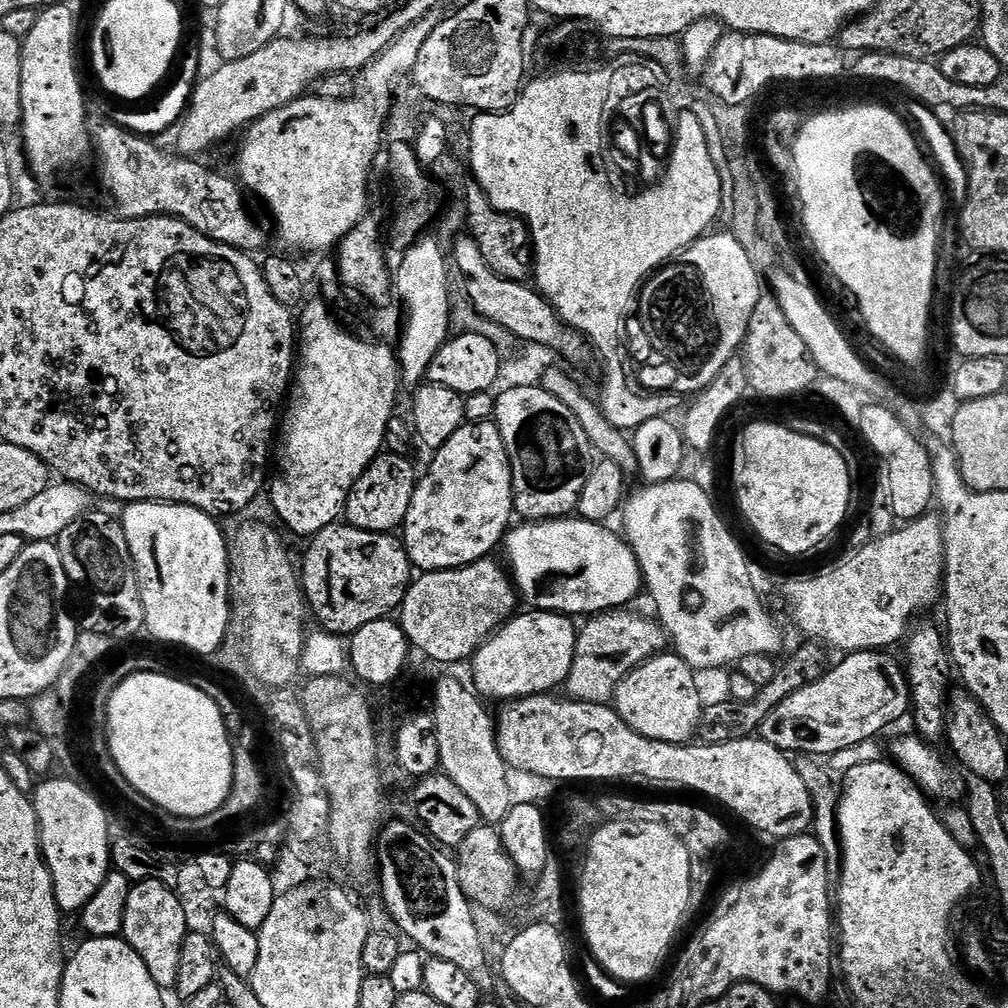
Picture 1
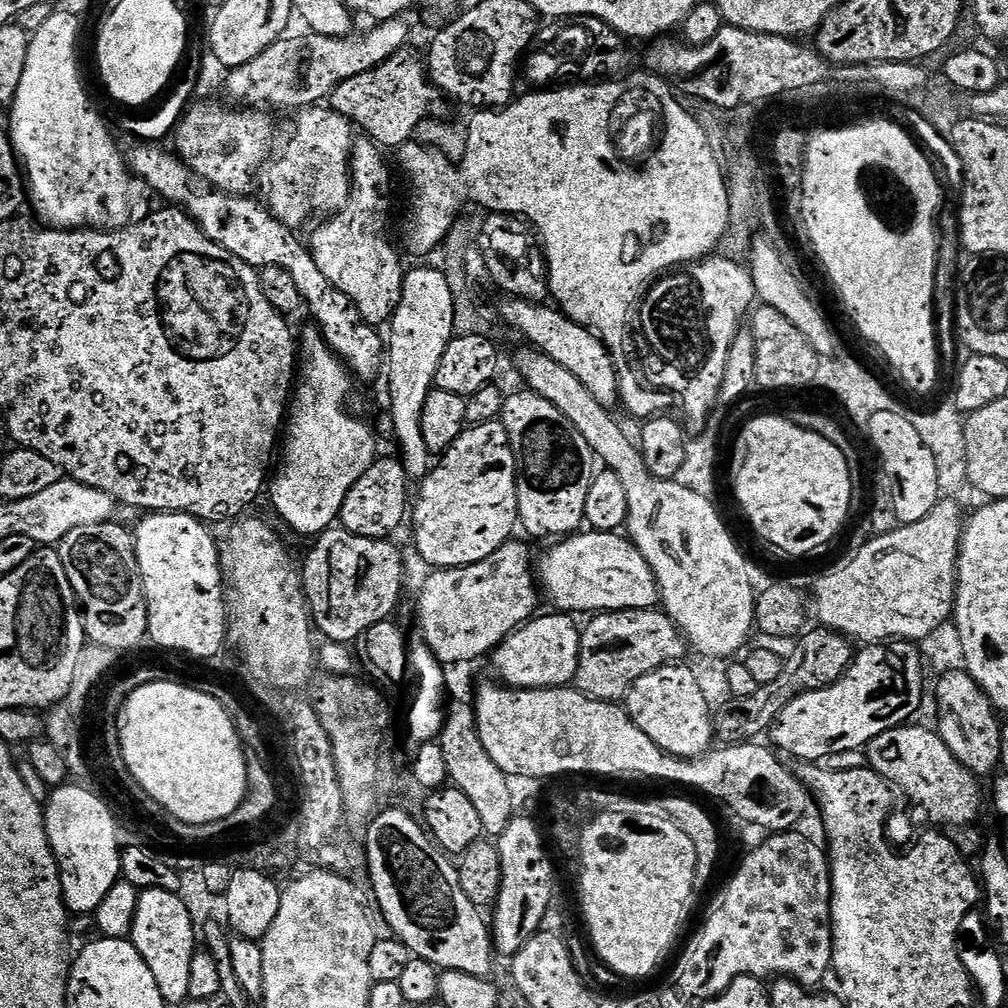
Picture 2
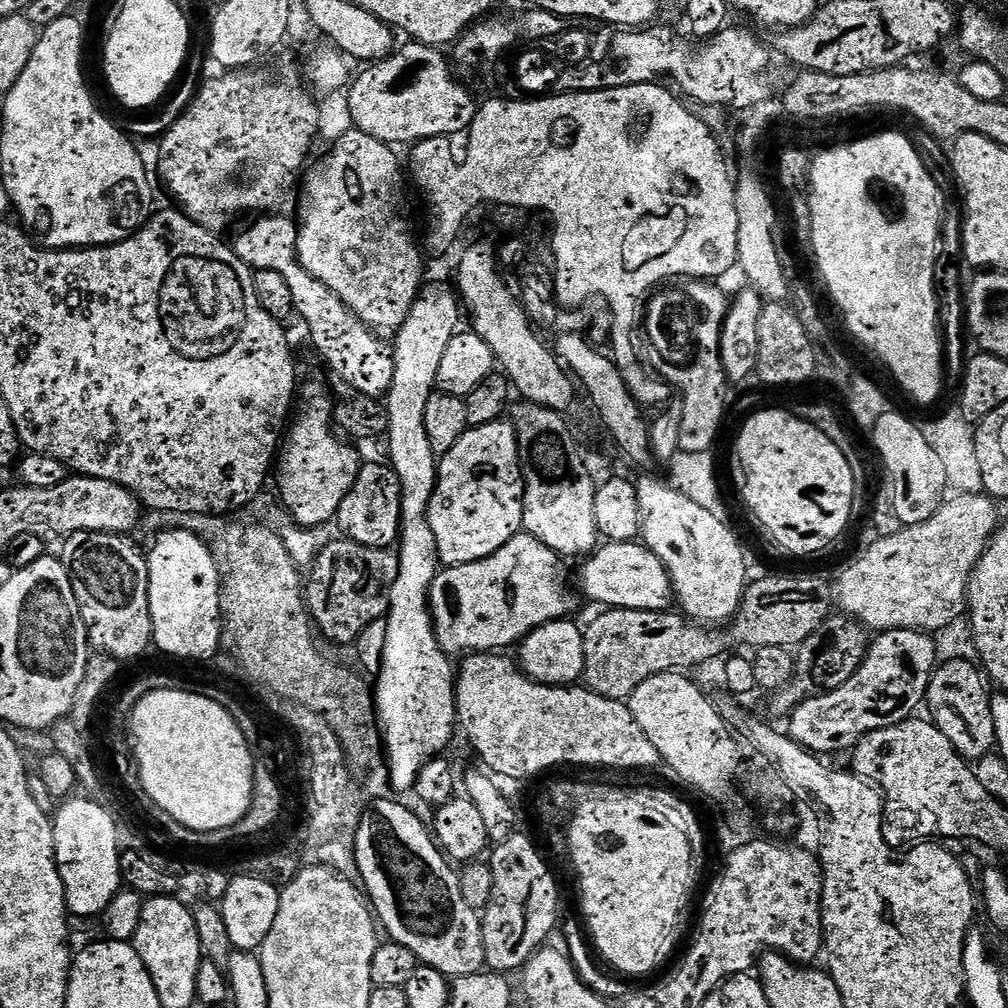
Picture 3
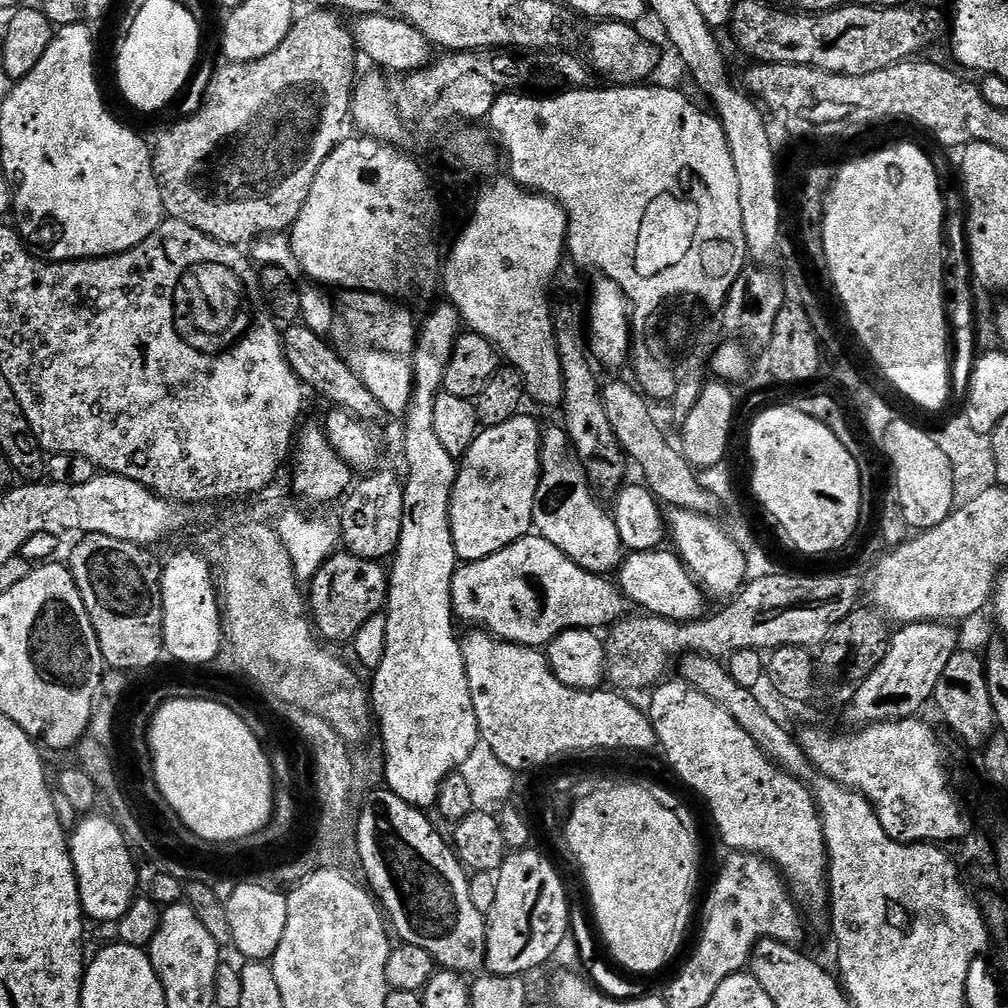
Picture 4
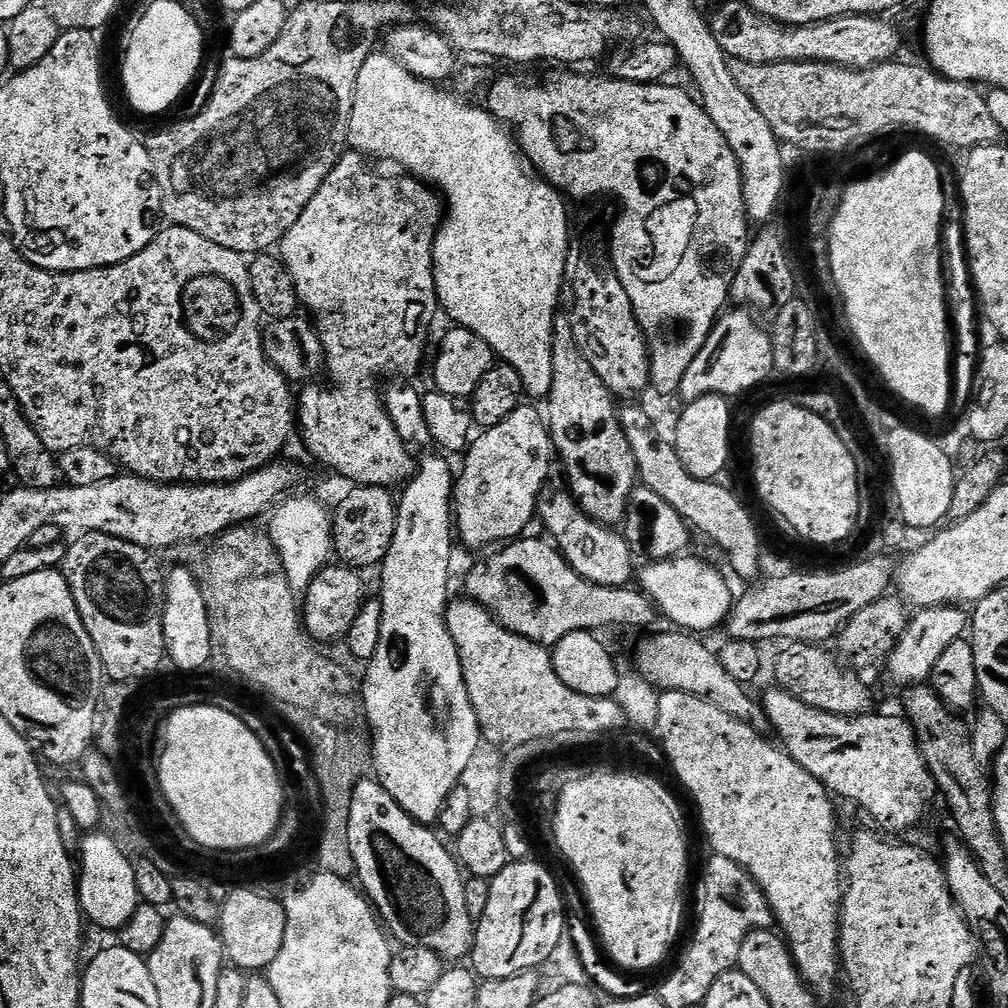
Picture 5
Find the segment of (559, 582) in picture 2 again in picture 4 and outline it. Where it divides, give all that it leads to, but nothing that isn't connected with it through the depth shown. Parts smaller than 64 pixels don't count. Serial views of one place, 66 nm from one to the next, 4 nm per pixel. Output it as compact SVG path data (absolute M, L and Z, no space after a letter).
M653 550L651 552L628 552L618 568L620 574L619 591L637 609L645 613L661 616L667 620L699 620L705 615L705 593L699 584L692 579L691 572L684 567L673 551Z

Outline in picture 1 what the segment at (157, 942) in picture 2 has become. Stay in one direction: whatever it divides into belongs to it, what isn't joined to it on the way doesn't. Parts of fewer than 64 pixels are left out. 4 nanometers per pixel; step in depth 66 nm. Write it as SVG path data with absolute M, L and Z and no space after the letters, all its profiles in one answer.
M142 880L133 883L130 898L126 898L126 918L122 938L146 962L150 978L161 990L176 987L179 959L182 956L183 940L189 934L186 911L179 896L169 885L160 880Z

